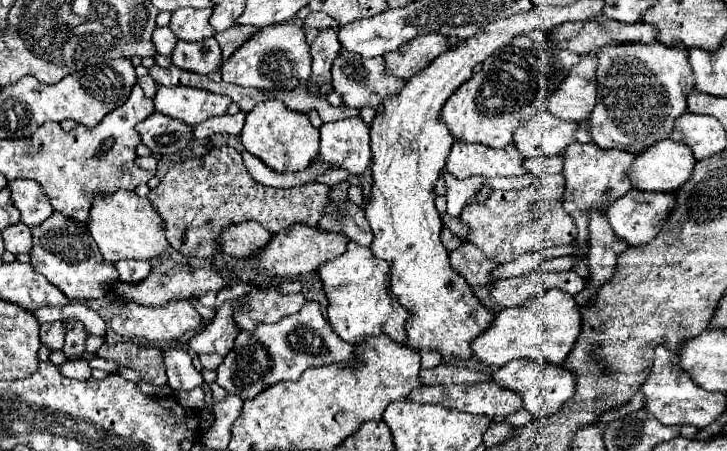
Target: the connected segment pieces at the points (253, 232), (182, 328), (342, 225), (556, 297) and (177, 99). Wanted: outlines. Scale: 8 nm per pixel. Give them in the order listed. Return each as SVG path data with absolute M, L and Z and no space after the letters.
M257 221L229 225L219 233L219 249L231 257L249 257L263 249L273 235Z
M177 301L167 307L155 307L155 309L147 309L135 303L125 303L119 315L111 319L111 329L117 329L117 333L123 333L127 337L145 337L147 341L153 341L153 343L175 341L181 335L199 331L201 327L203 327L203 317L195 311L195 307L189 301Z
M341 181L329 187L331 189L329 205L325 205L325 213L317 223L317 229L339 231L351 241L367 247L373 241L373 231L365 217L365 207L349 201L349 195L347 195L349 187L351 185L347 181Z
M549 289L549 293L541 293L537 297L529 297L523 305L507 307L495 313L491 325L471 341L473 357L479 361L503 367L513 359L535 359L543 363L561 365L571 353L581 329L581 307L569 293L561 293L559 289Z
M159 87L155 95L155 111L179 119L191 127L215 115L225 115L231 105L229 97L195 87Z

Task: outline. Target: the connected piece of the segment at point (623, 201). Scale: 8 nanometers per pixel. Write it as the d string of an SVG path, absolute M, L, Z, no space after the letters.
M631 189L627 195L617 199L613 205L607 209L607 219L619 239L623 239L627 245L643 245L645 241L651 241L655 233L663 227L667 215L675 207L675 195L673 193L649 193L649 191L639 191Z

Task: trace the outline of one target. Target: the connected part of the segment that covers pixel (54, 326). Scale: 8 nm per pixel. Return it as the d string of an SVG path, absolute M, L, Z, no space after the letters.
M41 323L39 329L39 339L41 345L47 345L51 351L61 349L63 347L63 333L65 333L65 325L57 323Z

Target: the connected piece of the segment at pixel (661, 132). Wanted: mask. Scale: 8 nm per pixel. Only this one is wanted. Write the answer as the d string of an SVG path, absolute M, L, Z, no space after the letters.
M659 41L651 45L643 43L623 43L623 45L607 45L601 49L599 65L597 65L597 105L589 119L589 131L593 135L593 141L601 149L625 149L633 155L641 153L649 145L667 139L673 121L681 117L687 111L687 97L689 91L695 89L691 65L687 59L687 49L681 45L667 47Z

